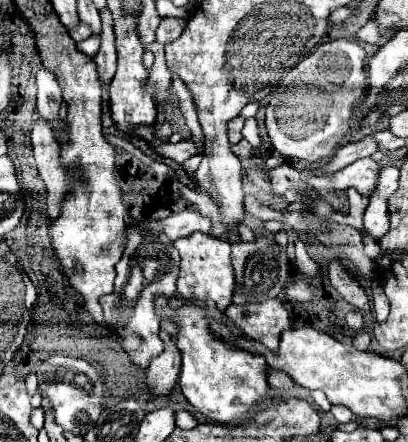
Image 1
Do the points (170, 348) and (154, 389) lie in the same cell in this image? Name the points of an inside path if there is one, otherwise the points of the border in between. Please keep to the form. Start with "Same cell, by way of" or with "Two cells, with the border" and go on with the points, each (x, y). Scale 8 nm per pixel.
Same cell, by way of (163, 370)

